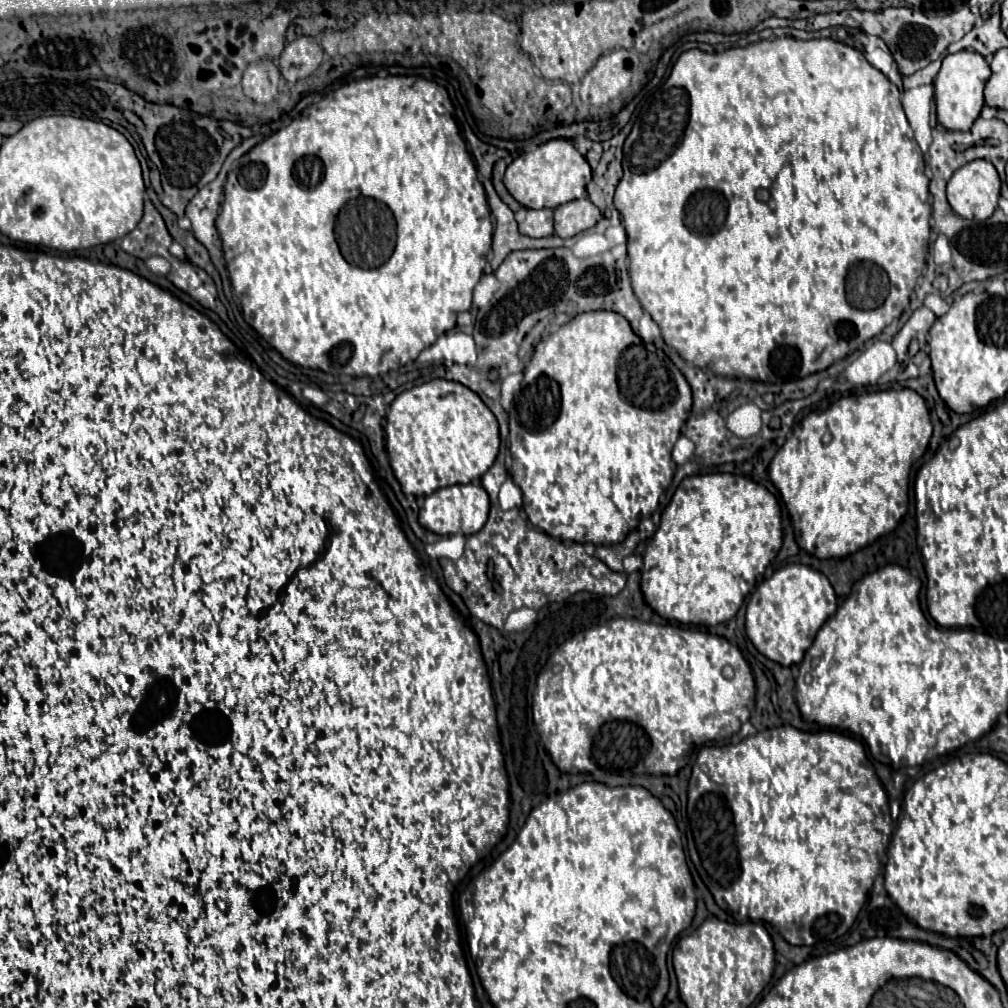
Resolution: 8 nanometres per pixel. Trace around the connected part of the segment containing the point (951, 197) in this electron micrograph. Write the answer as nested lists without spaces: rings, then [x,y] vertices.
[[[974,159],[948,181],[948,203],[966,219],[988,219],[998,207],[1000,177],[990,161]]]

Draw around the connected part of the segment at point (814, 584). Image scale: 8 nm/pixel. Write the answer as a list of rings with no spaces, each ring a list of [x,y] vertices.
[[[792,563],[778,569],[770,579],[764,579],[752,593],[746,611],[746,633],[762,655],[790,667],[802,661],[816,631],[836,613],[836,607],[836,593],[826,575],[808,565]]]

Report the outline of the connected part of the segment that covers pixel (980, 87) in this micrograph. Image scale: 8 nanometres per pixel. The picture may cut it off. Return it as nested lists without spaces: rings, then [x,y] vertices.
[[[958,51],[946,55],[940,67],[940,73],[934,79],[934,101],[938,111],[938,121],[950,131],[968,131],[980,109],[984,107],[984,85],[992,75],[986,59],[976,51]]]

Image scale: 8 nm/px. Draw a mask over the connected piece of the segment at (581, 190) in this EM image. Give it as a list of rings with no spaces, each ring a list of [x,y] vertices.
[[[552,139],[538,145],[534,151],[522,153],[516,157],[504,175],[504,185],[510,195],[528,209],[542,209],[542,207],[558,207],[562,203],[580,199],[586,195],[586,185],[592,179],[592,171],[588,161],[578,153],[578,149],[566,139]]]

